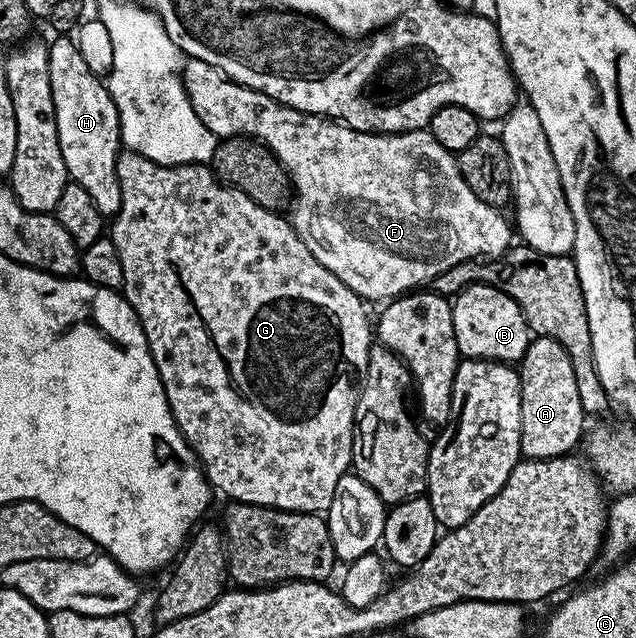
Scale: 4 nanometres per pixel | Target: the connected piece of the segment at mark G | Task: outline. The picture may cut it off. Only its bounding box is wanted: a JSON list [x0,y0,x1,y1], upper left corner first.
[111,149,371,514]

